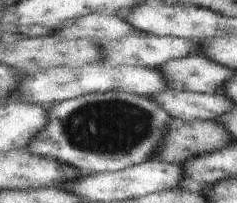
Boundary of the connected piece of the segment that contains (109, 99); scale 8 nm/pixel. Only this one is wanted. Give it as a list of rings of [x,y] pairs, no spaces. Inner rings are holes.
[[[94,92],[61,102],[54,102],[47,109],[45,124],[29,141],[26,151],[32,155],[68,164],[82,172],[113,172],[150,159],[165,135],[169,114],[146,96],[128,92]]]

